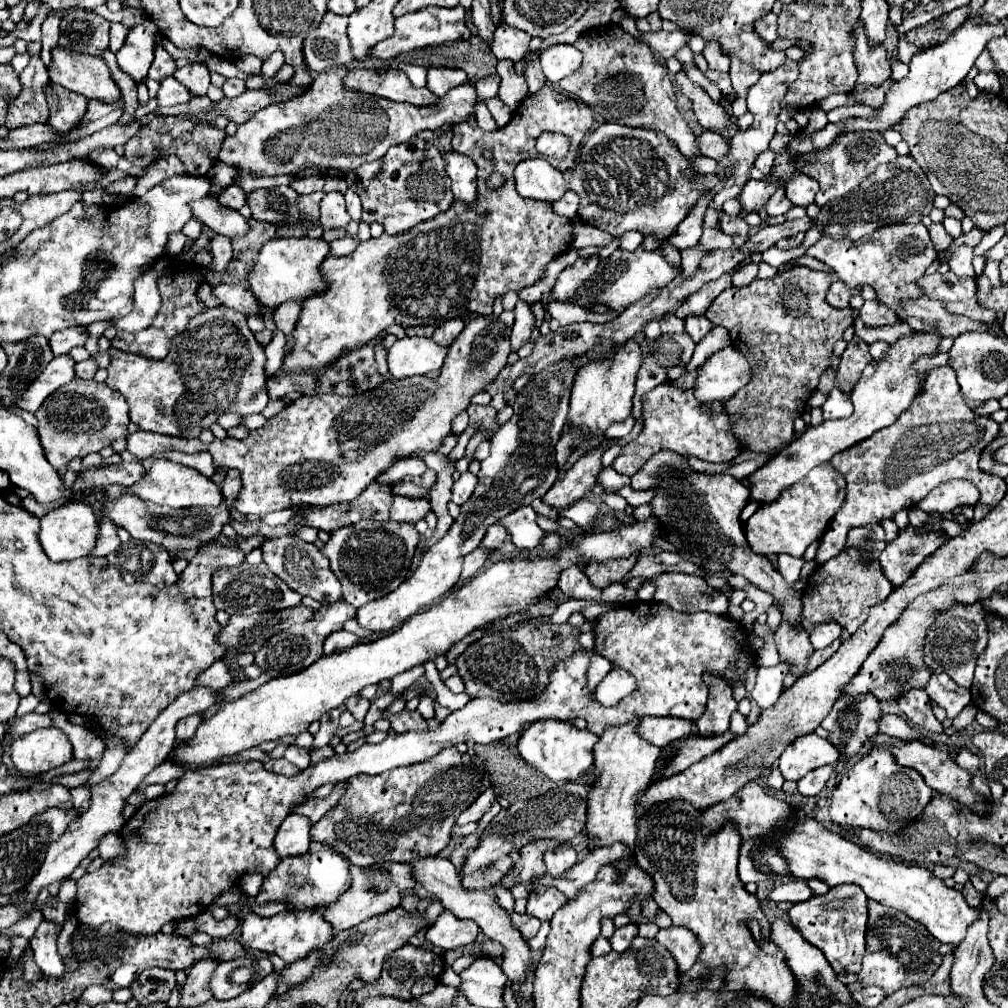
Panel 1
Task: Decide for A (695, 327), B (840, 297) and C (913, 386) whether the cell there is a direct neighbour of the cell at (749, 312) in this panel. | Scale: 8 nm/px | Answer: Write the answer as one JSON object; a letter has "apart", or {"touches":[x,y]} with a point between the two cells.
{"A":{"touches":[709,320]},"B":{"touches":[829,303]},"C":{"touches":[784,446]}}

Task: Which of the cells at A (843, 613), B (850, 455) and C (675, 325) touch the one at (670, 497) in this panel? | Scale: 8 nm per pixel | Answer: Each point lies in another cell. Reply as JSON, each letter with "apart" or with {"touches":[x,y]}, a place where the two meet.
{"A":{"touches":[802,606]},"B":"apart","C":"apart"}

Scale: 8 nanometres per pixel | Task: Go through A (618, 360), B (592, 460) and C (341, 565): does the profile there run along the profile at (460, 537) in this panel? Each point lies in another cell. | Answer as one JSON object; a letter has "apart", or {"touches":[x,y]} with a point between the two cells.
{"A":{"touches":[575,377]},"B":{"touches":[549,489]},"C":{"touches":[383,595]}}

